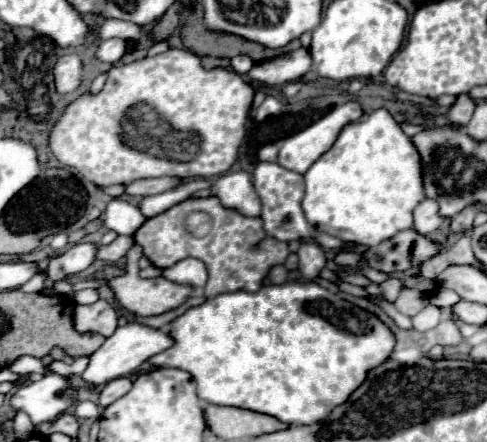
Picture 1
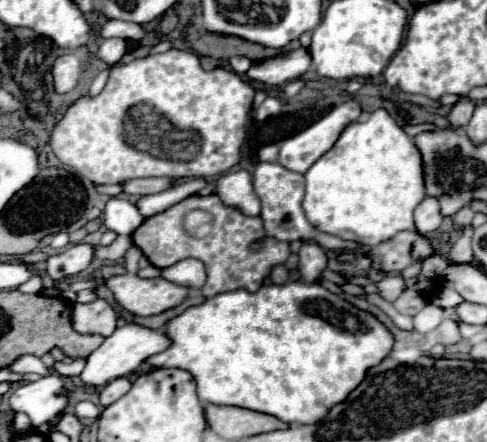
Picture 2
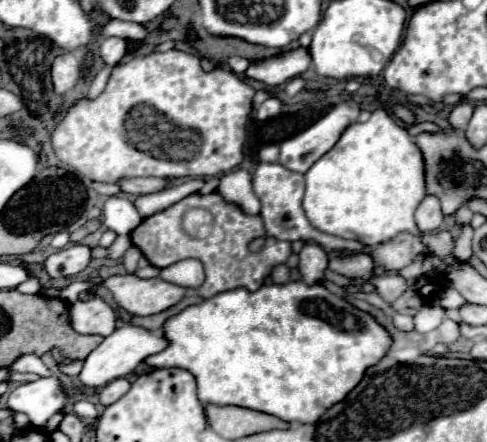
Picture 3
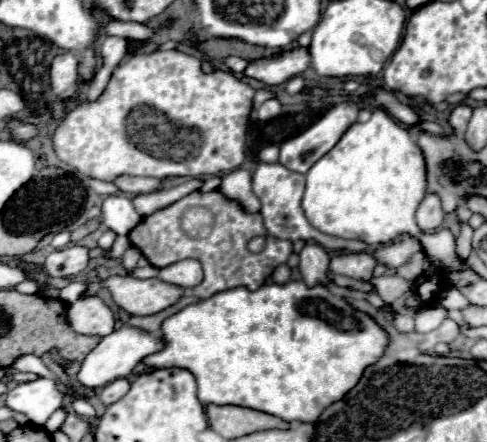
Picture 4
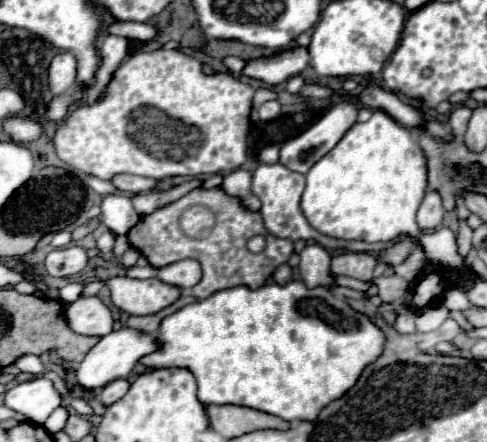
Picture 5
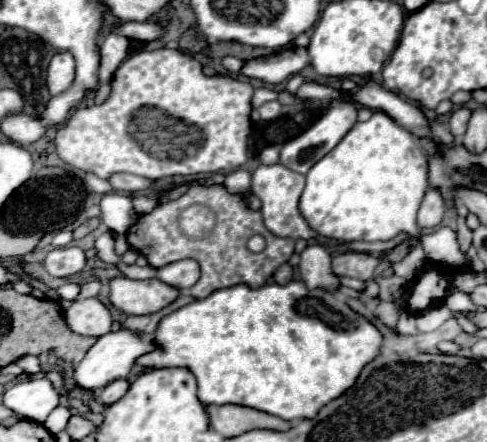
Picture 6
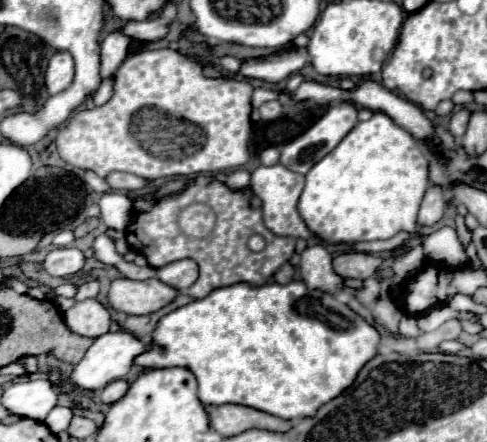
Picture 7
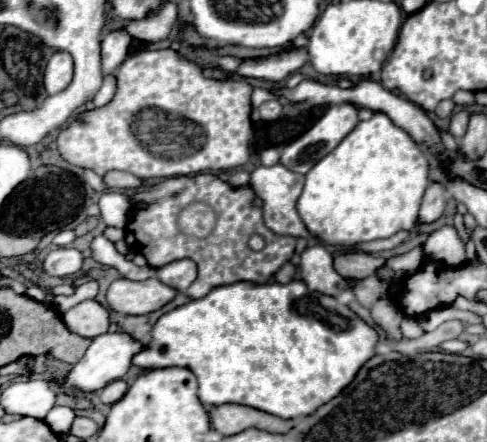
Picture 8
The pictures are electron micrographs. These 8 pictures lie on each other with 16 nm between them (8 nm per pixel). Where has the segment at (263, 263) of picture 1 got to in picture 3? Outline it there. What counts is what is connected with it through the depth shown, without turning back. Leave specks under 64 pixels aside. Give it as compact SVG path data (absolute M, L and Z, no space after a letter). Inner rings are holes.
M194 192L186 198L182 198L180 202L168 206L166 210L160 210L156 214L144 218L140 222L140 226L136 226L130 232L130 240L134 246L138 246L142 250L142 254L148 258L148 262L156 268L166 268L166 266L170 266L178 260L184 260L184 258L200 260L204 264L206 280L202 286L196 288L196 294L202 298L212 298L220 292L234 290L234 288L248 288L250 292L254 292L264 284L264 280L270 276L270 272L278 264L284 264L288 260L288 256L292 254L290 242L266 236L260 214L256 214L256 216L244 214L236 204L226 202L218 192L210 192L210 194ZM198 206L206 208L214 214L212 232L204 240L192 238L182 230L184 212L190 208L198 208ZM258 236L264 236L266 244L260 252L250 252L248 250L250 240L258 238Z

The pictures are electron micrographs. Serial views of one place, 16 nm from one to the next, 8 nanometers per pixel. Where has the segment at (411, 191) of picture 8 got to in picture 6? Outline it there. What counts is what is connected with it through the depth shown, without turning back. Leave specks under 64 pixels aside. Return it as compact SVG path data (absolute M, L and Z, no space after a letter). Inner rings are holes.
M374 112L370 120L358 122L340 144L328 152L320 162L316 162L306 174L306 188L300 196L300 212L308 226L320 236L336 242L376 242L390 240L400 232L420 236L416 224L416 212L428 188L428 154L422 144L402 126L398 126L388 114Z

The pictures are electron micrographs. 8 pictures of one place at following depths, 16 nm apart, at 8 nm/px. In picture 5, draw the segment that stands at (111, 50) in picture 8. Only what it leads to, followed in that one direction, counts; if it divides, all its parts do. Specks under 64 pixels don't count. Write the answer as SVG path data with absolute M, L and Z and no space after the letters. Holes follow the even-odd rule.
M108 34L100 46L100 56L102 56L102 66L98 70L98 80L96 86L102 88L110 78L112 72L120 66L120 62L126 58L128 54L128 40L122 36L114 36Z

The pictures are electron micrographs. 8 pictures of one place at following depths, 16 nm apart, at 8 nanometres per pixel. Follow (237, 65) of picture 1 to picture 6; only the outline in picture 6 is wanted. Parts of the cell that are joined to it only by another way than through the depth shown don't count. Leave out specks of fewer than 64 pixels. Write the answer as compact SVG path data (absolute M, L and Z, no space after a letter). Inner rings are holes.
M226 56L226 58L222 58L222 66L228 70L230 76L238 76L242 64L244 64L244 62L242 62L240 58L234 58L234 56Z

